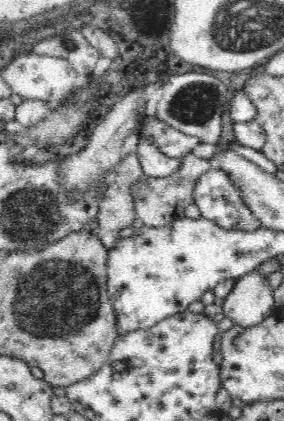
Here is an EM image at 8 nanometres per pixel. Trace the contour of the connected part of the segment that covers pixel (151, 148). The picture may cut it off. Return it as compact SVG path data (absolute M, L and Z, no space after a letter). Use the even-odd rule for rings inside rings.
M144 136L137 138L136 152L146 178L169 176L183 165L184 156L177 158L168 157L162 153L162 150L150 138L144 138Z

